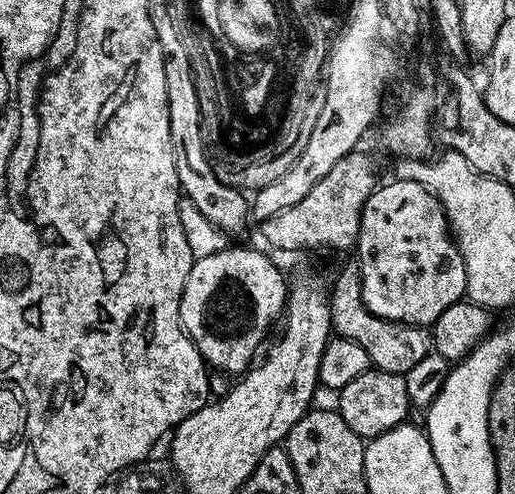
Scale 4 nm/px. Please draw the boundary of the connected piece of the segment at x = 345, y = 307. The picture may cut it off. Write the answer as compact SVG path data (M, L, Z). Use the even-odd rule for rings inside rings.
M356 256L351 257L341 270L335 282L331 283L329 297L330 325L333 333L352 341L368 352L371 365L377 369L393 374L406 375L413 365L433 353L433 333L422 326L406 325L403 322L388 321L377 317L363 304L362 269Z

